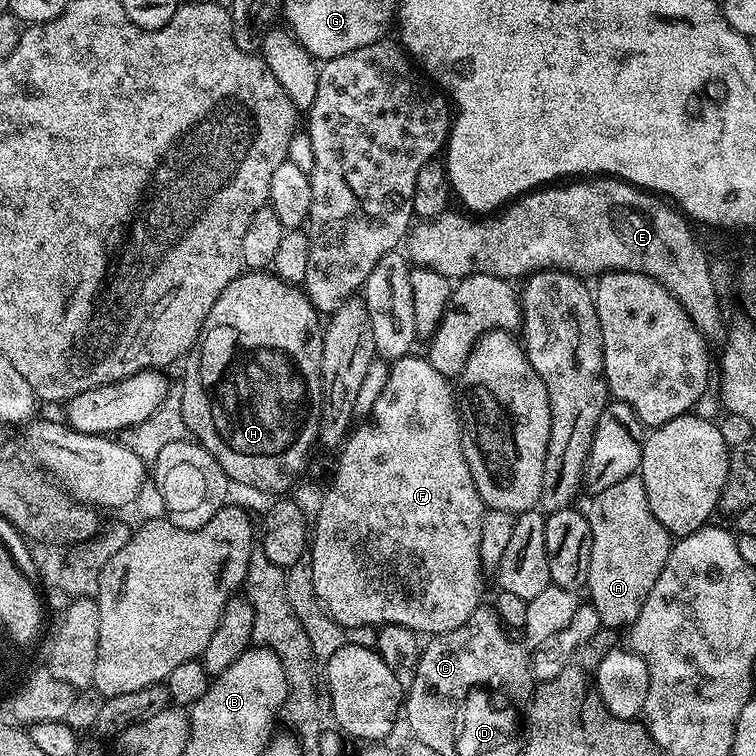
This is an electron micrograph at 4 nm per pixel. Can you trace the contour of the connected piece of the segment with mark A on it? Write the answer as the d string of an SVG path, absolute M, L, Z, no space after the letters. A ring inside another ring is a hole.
M639 474L614 482L614 486L595 493L591 499L586 507L592 535L586 593L605 629L624 630L642 614L642 606L672 553L674 540L662 522L654 518Z

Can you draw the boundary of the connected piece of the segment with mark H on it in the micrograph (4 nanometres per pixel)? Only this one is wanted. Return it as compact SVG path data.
M245 270L241 272L222 294L218 294L218 302L210 310L210 314L204 319L204 325L196 338L196 345L183 357L184 385L178 389L180 397L180 409L182 418L186 422L189 433L194 437L195 443L200 444L222 466L222 470L228 476L233 485L245 484L256 492L280 492L276 494L288 494L296 484L296 479L304 472L308 464L308 451L312 443L317 443L320 435L320 413L322 411L322 381L320 379L320 363L322 362L322 327L321 313L308 300L297 285L287 284L282 277L268 270Z

